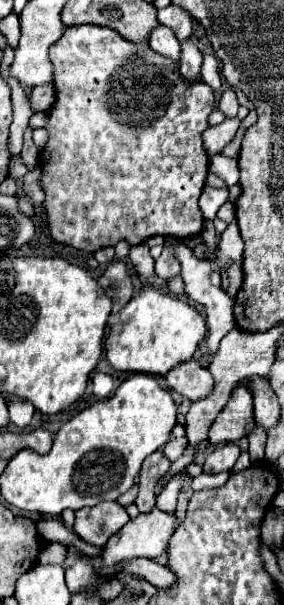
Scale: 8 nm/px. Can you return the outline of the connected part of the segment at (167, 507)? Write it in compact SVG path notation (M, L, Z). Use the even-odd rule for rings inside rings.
M181 471L177 473L167 485L165 489L161 491L161 495L157 495L157 507L161 511L175 511L175 503L177 503L177 495L179 495L179 489L183 485L183 481L187 479L187 471Z

